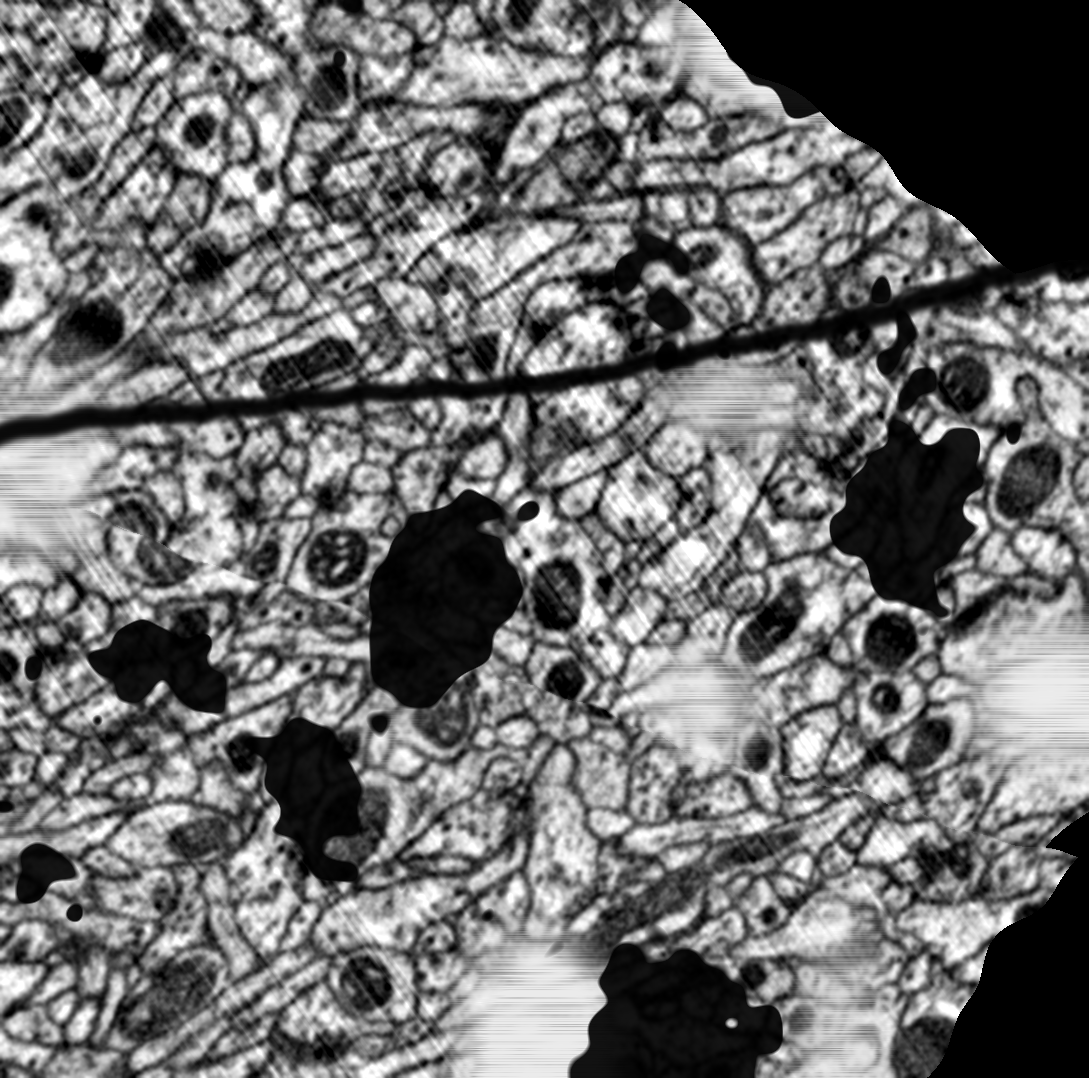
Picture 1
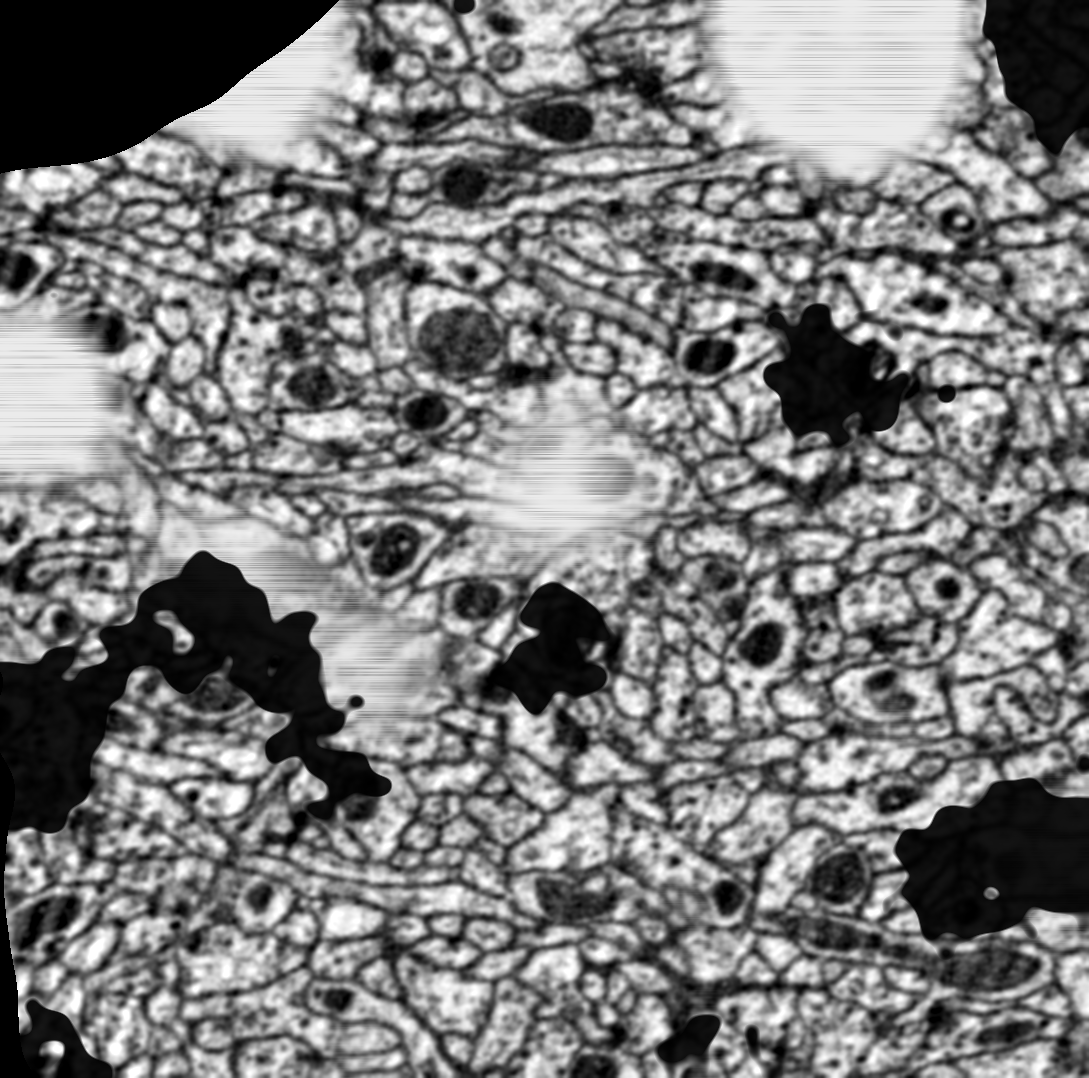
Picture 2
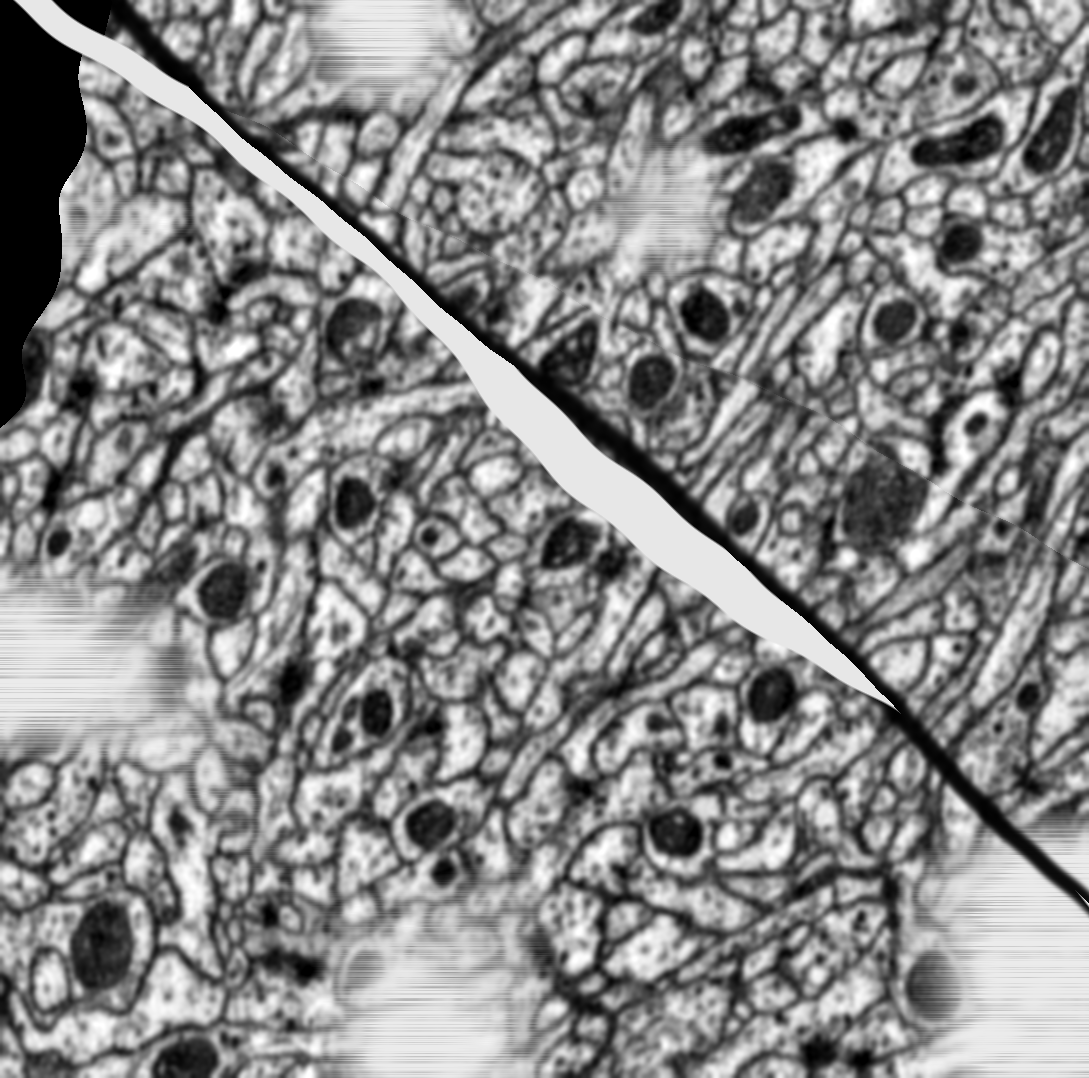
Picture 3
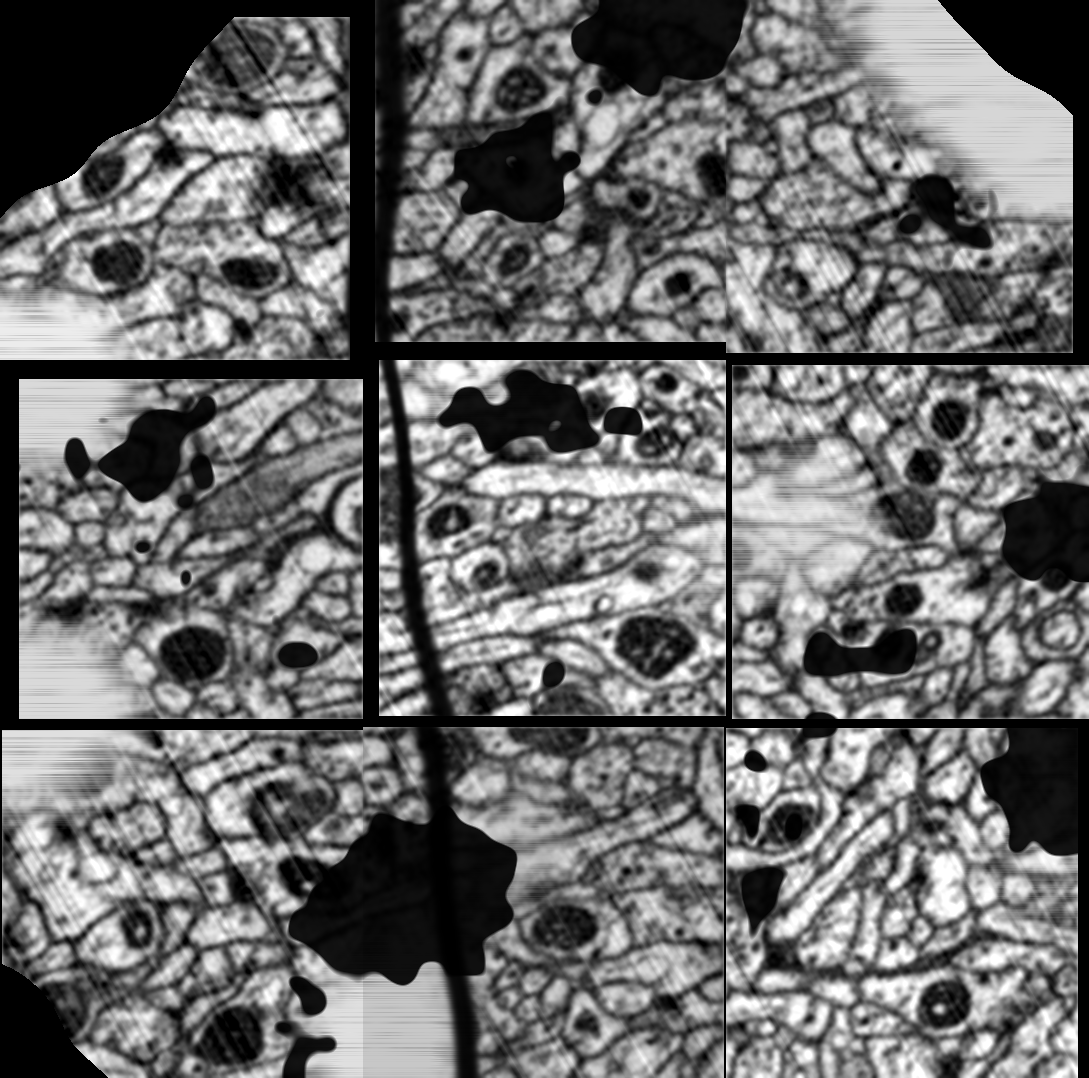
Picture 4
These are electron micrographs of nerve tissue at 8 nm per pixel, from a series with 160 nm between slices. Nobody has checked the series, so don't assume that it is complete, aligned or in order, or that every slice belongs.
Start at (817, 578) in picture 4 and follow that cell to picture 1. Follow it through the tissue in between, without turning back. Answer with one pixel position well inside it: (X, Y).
(638, 500)

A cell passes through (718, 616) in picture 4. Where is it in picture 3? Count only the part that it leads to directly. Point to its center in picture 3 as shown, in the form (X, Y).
(535, 632)

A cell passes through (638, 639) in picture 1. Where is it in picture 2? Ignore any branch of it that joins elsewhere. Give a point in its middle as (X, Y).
(793, 698)

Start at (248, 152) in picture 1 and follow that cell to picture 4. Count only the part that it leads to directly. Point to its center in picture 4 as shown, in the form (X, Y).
(465, 41)

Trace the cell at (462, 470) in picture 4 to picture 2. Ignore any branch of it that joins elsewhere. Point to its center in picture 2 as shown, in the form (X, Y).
(596, 358)

